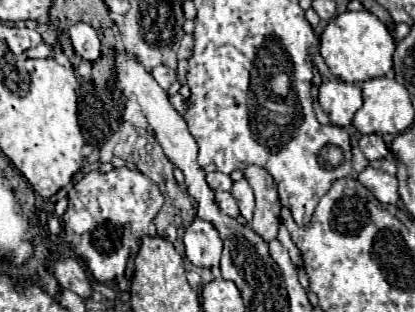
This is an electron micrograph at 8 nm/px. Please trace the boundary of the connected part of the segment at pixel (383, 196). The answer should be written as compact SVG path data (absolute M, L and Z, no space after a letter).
M367 167L359 173L359 183L363 187L367 187L377 201L381 203L397 203L399 201L399 193L397 193L397 177L383 173L379 169Z

